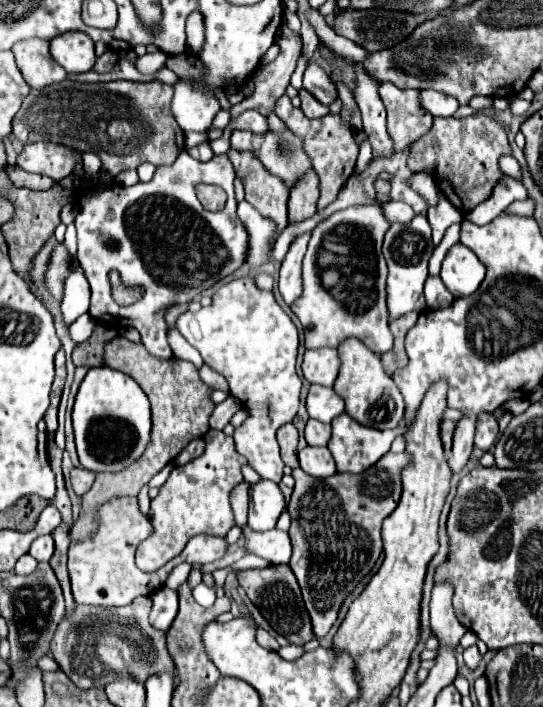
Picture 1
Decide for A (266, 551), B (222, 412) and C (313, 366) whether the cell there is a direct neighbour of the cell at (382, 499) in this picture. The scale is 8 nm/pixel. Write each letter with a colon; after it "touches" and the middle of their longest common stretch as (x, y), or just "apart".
A: touches (291, 547)
B: apart
C: apart

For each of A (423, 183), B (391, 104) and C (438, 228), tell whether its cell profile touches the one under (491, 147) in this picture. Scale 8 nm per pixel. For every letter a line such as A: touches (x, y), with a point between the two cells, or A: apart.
A: touches (432, 176)
B: touches (423, 135)
C: touches (451, 203)

